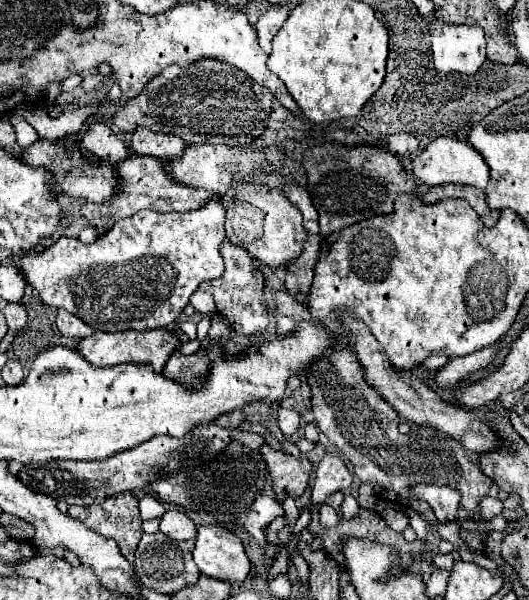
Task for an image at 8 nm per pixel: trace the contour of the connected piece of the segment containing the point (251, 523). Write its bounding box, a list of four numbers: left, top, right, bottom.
[237,493,283,557]

